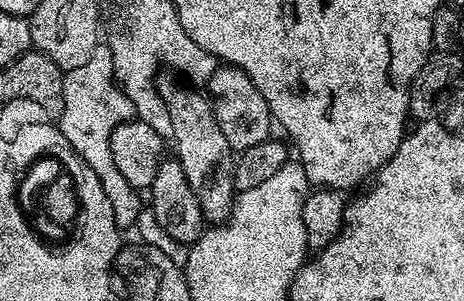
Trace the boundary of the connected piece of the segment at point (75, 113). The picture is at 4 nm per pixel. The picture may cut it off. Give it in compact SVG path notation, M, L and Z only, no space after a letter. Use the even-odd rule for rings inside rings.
M99 50L89 57L81 66L66 69L63 77L63 112L57 118L57 127L63 131L63 137L87 165L101 180L105 188L105 198L109 198L109 206L113 206L115 225L120 230L138 221L141 211L140 193L129 182L125 182L121 170L113 162L111 153L111 135L117 126L135 116L133 102L123 93L123 89L115 83L115 71L111 65L110 55Z

